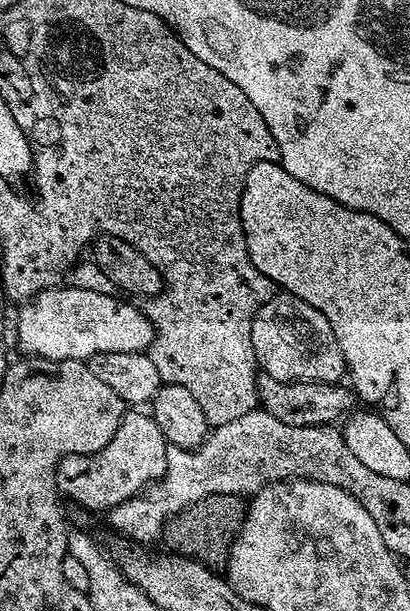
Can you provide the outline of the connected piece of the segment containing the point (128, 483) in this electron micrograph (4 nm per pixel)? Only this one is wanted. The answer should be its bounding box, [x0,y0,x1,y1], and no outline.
[55,409,169,513]

